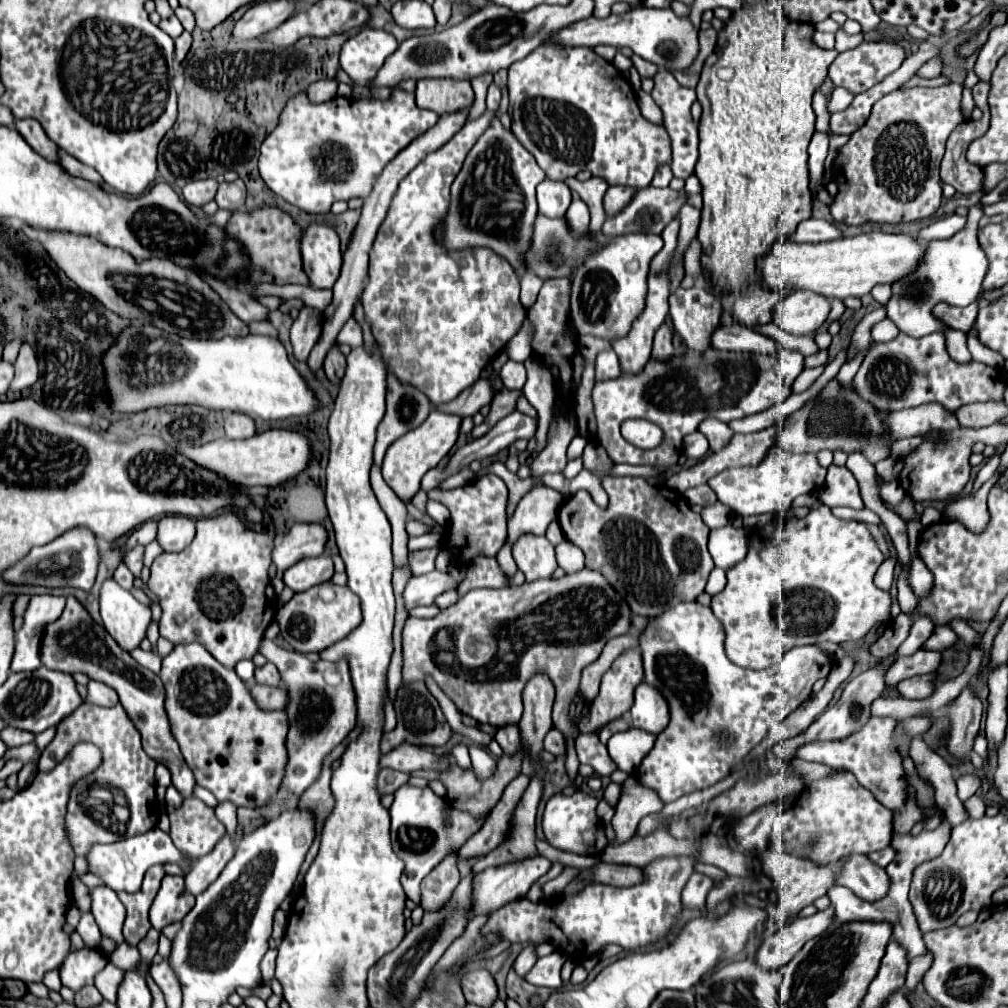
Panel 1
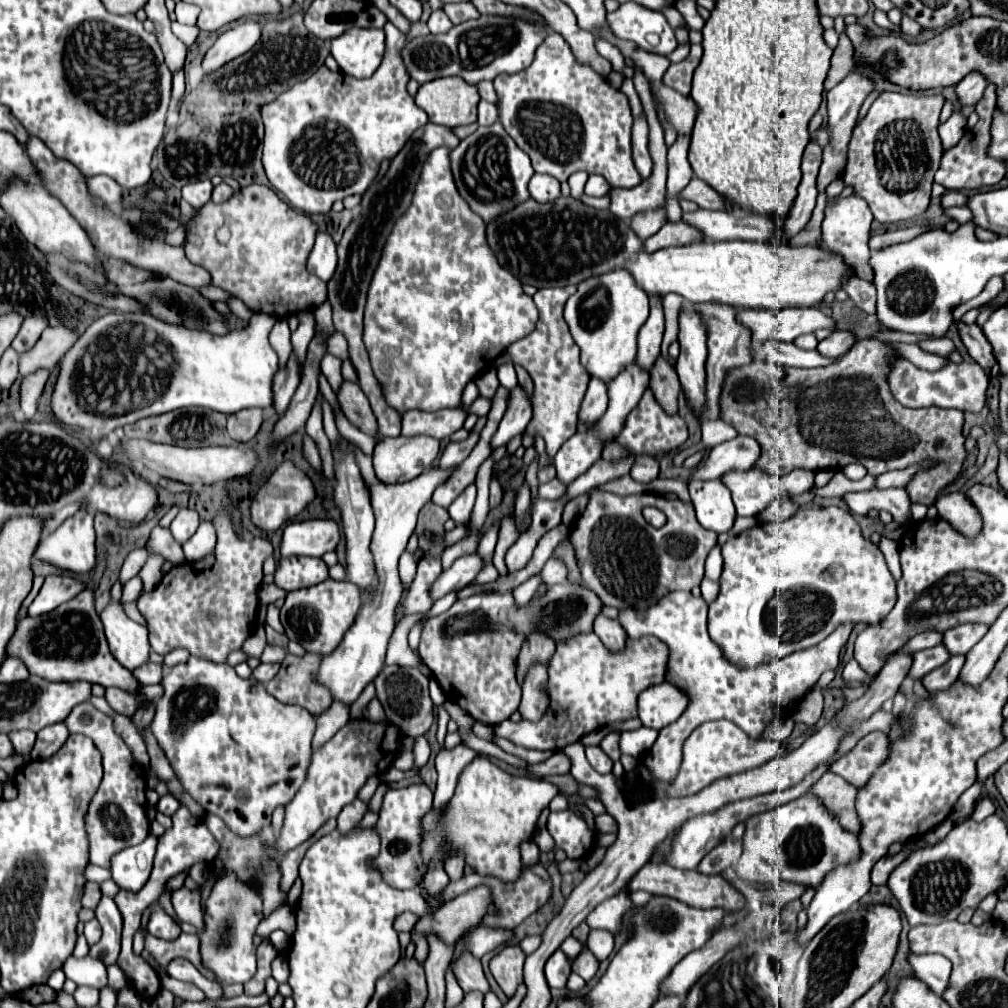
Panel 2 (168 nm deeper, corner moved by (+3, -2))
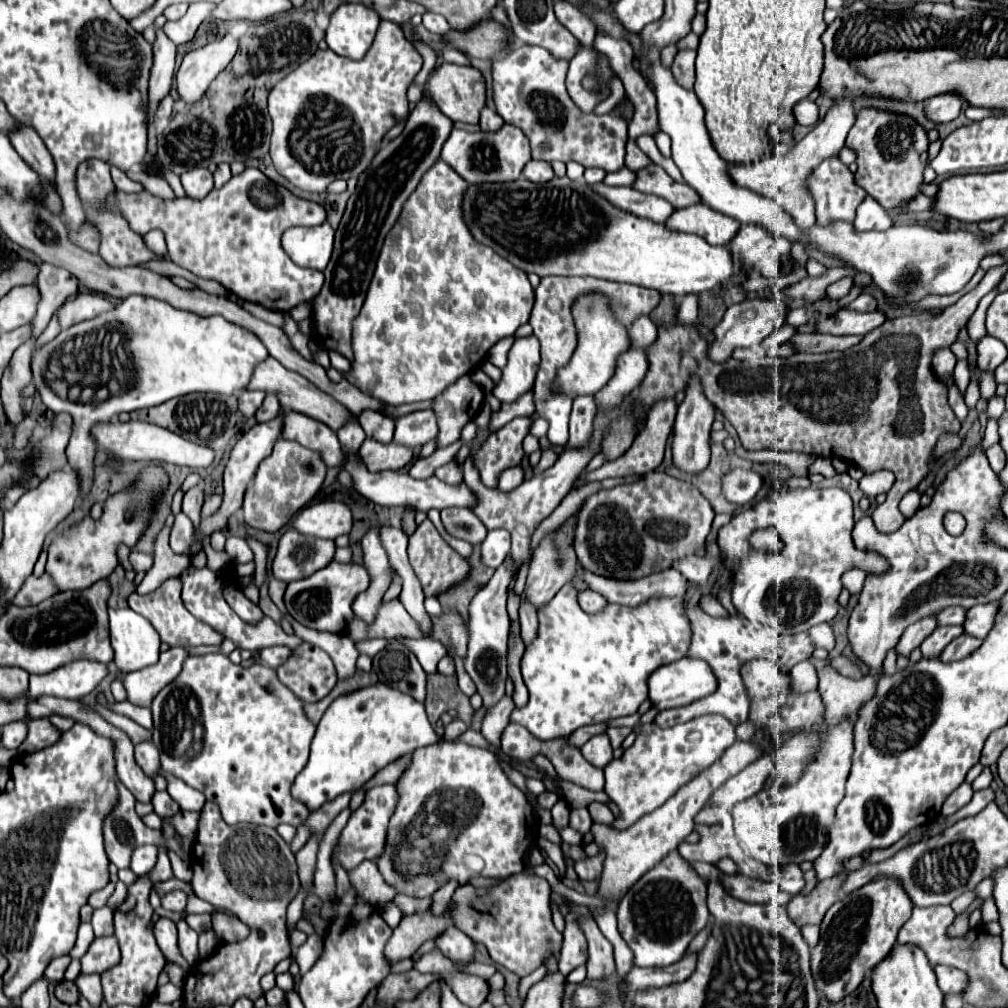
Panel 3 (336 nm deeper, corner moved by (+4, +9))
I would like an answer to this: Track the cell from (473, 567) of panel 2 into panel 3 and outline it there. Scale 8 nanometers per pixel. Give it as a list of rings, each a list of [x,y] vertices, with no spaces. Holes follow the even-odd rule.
[[[503,529],[489,531],[485,541],[481,543],[481,561],[483,561],[483,565],[497,569],[503,563],[503,559],[507,557],[509,549],[511,549],[509,531],[503,531]]]

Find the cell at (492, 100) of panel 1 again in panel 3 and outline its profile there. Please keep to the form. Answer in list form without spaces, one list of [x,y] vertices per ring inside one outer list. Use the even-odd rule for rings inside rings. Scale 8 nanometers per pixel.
[[[483,107],[483,111],[481,111],[481,129],[489,129],[489,131],[493,131],[493,129],[497,129],[497,127],[501,127],[503,125],[503,119],[491,109],[491,107]]]

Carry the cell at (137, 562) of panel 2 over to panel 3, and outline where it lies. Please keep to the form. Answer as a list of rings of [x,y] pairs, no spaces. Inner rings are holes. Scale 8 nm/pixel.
[[[131,551],[129,561],[131,561],[135,571],[149,571],[153,565],[153,557],[147,553],[139,553],[139,551]]]

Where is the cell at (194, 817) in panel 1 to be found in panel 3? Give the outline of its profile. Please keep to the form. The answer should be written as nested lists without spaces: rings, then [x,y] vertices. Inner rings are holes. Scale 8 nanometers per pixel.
[[[149,873],[141,875],[135,883],[131,883],[127,887],[127,899],[115,911],[115,935],[117,935],[119,947],[121,947],[121,961],[101,975],[103,995],[109,1003],[109,1007],[119,1005],[119,1003],[145,1007],[153,999],[155,987],[157,987],[157,977],[165,967],[167,959],[161,953],[161,949],[157,947],[151,929],[147,929],[147,923],[151,921],[151,915],[153,915],[153,907],[149,905],[151,887],[153,887],[151,875]]]

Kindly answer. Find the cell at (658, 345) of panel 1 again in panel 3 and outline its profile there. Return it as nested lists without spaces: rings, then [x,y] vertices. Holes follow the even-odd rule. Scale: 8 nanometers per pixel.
[[[663,397],[663,399],[657,399],[657,403],[651,407],[649,415],[647,415],[647,425],[645,429],[637,435],[637,439],[633,441],[633,445],[621,455],[617,457],[615,461],[609,461],[605,463],[603,467],[599,467],[597,471],[591,471],[587,475],[579,475],[579,479],[575,481],[575,487],[581,487],[589,481],[601,481],[601,479],[607,479],[607,477],[627,477],[627,475],[645,475],[653,469],[657,469],[663,461],[663,451],[665,451],[665,441],[667,441],[667,435],[673,427],[673,421],[675,421],[675,413],[677,413],[677,401],[673,397]]]

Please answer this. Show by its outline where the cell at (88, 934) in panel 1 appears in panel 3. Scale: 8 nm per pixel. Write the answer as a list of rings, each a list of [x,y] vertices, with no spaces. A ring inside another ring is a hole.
[[[107,907],[95,909],[93,917],[91,917],[91,925],[93,925],[93,931],[97,937],[111,935],[113,933],[113,913]]]

